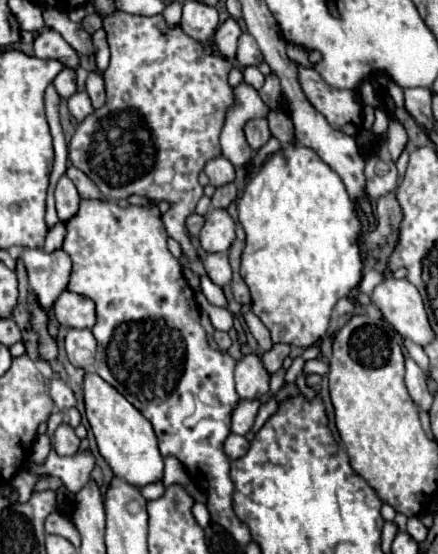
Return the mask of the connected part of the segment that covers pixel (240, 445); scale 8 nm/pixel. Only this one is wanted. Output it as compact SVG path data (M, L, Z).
M230 433L228 439L224 441L224 453L230 461L236 461L240 455L246 455L246 451L248 451L248 441L242 435Z

